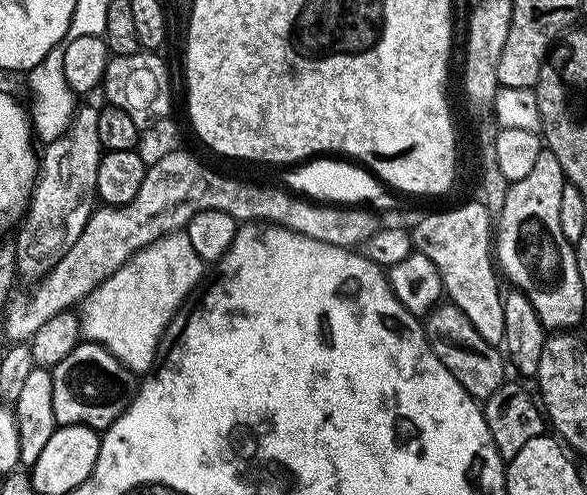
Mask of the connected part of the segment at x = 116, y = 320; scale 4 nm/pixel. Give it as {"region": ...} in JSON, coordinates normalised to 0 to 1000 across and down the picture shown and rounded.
{"region":[[[302,467],[271,479],[261,495],[237,503],[215,533],[194,547],[194,556],[182,560],[153,598],[143,602],[133,624],[138,683],[179,697],[223,754],[257,754],[269,727],[273,687],[279,683],[283,661],[307,618],[329,598],[327,582],[339,572],[348,543],[351,529],[341,521],[337,507],[330,507],[319,469]]]}

